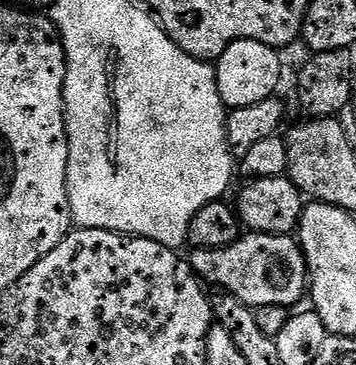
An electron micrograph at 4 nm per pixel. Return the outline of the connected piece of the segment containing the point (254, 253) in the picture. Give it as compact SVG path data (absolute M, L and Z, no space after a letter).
M243 233L238 241L224 248L211 250L195 249L194 255L189 255L188 261L194 273L207 287L218 286L219 291L236 296L245 306L257 308L264 304L280 304L287 308L294 308L301 298L308 294L308 275L306 272L306 258L302 248L298 245L297 237L289 234L255 234Z

